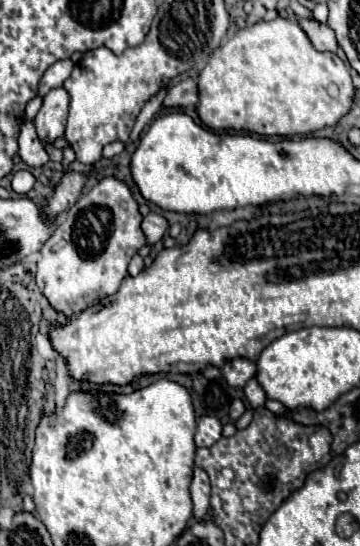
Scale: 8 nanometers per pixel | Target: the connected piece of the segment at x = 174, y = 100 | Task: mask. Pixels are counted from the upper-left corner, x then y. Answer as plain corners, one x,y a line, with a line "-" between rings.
185,79
167,91
161,107
183,107
185,109
185,107
195,105
197,99
199,99
199,93
195,89
195,79

